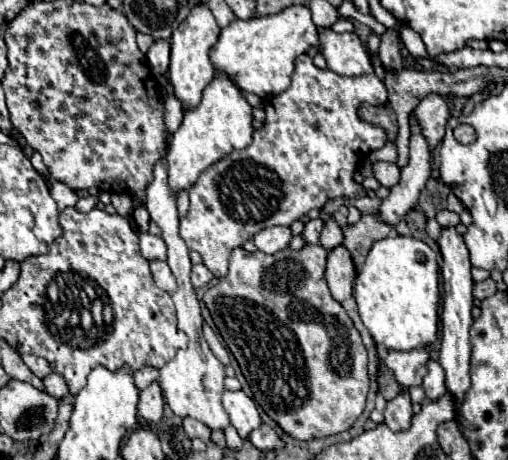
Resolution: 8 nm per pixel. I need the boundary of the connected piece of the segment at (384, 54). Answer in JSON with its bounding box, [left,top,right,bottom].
[379,20,409,70]

